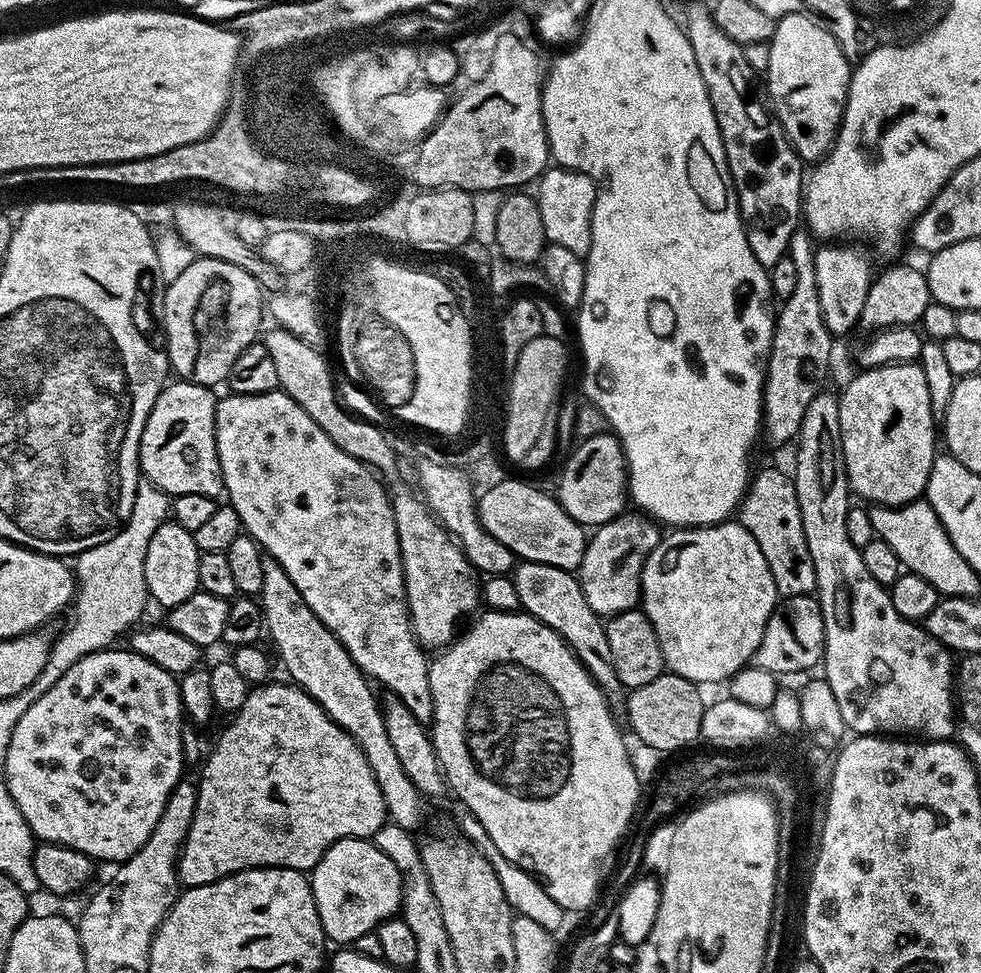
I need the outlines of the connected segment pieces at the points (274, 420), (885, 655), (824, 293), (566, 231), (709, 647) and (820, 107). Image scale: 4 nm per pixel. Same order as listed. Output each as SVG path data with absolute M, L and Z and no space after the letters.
M283 390L258 394L257 396L224 394L223 397L221 395L216 402L216 453L224 479L226 500L238 514L241 529L251 536L271 559L276 560L278 566L282 566L282 570L286 570L290 582L294 582L294 586L298 590L298 594L302 594L306 606L310 606L310 610L316 617L336 635L340 645L350 654L350 658L360 667L365 677L371 678L373 681L376 679L382 687L389 688L394 694L392 696L409 708L420 725L431 725L434 702L428 681L430 664L427 659L424 661L425 651L421 644L416 641L416 636L412 632L408 605L404 599L404 561L400 546L401 529L398 524L396 528L397 513L393 512L392 502L388 499L388 493L376 473L367 464L354 459L350 454L346 454L346 450L339 448L324 433L322 426L318 426L318 422L314 422L314 418L310 418L310 414L306 414L306 410L302 410L302 406L298 406L298 402L294 402L294 398L290 398L287 392Z
M822 390L806 406L806 414L802 418L802 426L794 441L796 447L796 472L794 471L794 481L798 496L798 507L801 510L802 528L805 530L806 546L809 548L810 558L814 564L814 574L816 575L816 587L814 595L820 602L822 610L822 622L824 623L824 658L822 669L824 668L824 680L828 683L828 688L832 691L832 696L836 699L836 708L840 711L840 720L851 731L856 734L911 734L916 738L923 738L925 741L953 739L957 721L954 719L954 656L944 645L934 639L929 632L925 632L919 623L908 620L902 614L898 614L891 602L889 589L883 584L874 582L870 578L870 570L866 570L866 562L862 562L860 549L850 542L850 534L846 534L846 518L850 507L850 489L848 486L848 471L844 465L844 451L840 445L840 401L834 391Z
M824 244L815 251L815 281L822 307L824 324L833 336L840 336L853 330L859 323L862 309L874 279L870 262L864 251L854 244Z
M549 166L544 169L535 188L534 195L538 210L542 214L545 241L548 244L566 246L566 250L578 254L581 258L587 257L592 241L592 211L596 201L596 183L586 174L576 172L573 168Z
M739 522L682 528L661 535L646 558L640 575L640 604L656 635L667 671L697 686L727 682L749 663L762 642L766 622L778 607L778 593L770 566L758 542Z
M806 12L779 17L766 51L771 111L801 160L819 162L827 156L840 131L853 65L840 49L835 34L815 15Z

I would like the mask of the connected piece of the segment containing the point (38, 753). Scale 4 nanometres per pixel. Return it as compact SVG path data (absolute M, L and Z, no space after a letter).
M105 650L95 652L70 666L50 690L46 690L32 703L18 718L18 722L12 731L10 746L6 750L6 786L18 802L18 810L22 810L22 818L30 826L32 835L37 841L45 844L61 844L70 850L78 850L82 854L91 856L93 861L116 860L123 862L129 860L154 834L154 826L158 826L158 818L162 818L162 810L166 810L166 802L174 790L174 786L185 775L186 767L183 760L182 730L186 725L185 710L180 702L180 686L177 677L171 672L162 670L162 666L154 666L146 658L142 658L136 652L125 650L125 652L112 652Z

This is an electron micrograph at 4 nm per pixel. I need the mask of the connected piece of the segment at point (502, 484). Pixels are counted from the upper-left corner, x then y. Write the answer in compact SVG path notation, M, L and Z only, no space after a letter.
M502 478L491 483L492 486L484 494L482 492L477 499L480 524L492 537L496 538L507 549L510 549L517 559L542 562L575 573L579 569L585 554L588 537L585 527L570 518L555 497L550 498L544 491L528 482L525 479L514 481L511 478Z

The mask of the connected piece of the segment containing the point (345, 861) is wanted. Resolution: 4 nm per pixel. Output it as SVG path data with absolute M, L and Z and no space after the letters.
M351 836L334 842L326 850L326 854L322 854L316 867L311 869L310 879L325 937L329 941L337 940L340 946L351 945L358 938L362 938L362 934L375 932L383 920L393 919L404 903L404 879L400 877L398 866L394 866L391 858L368 838Z

